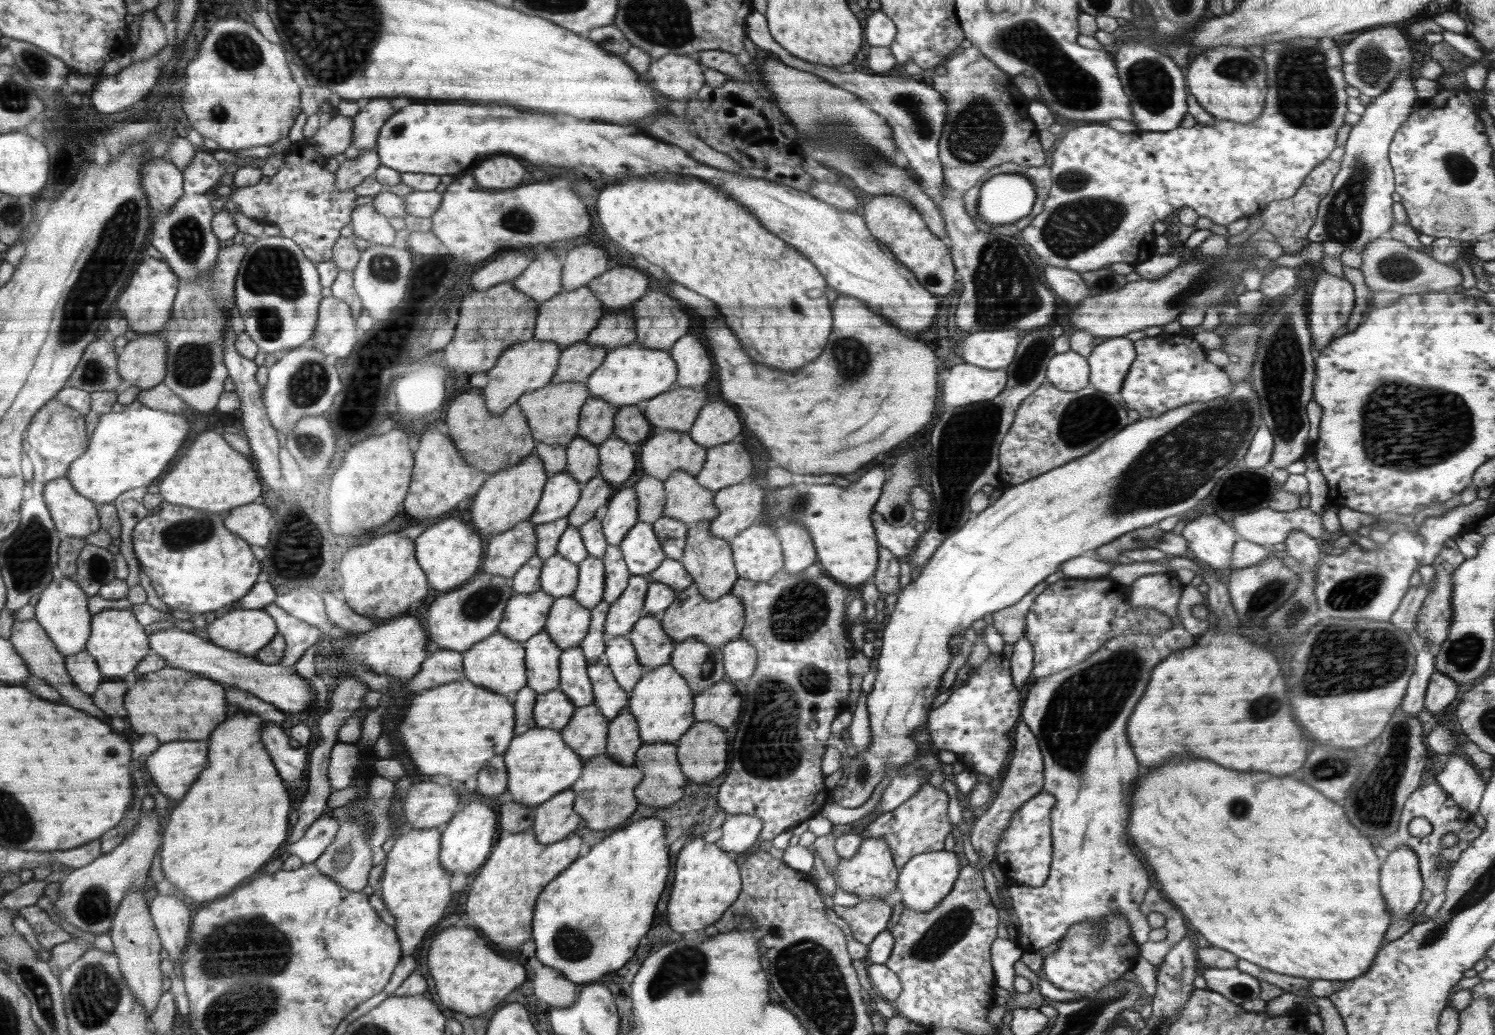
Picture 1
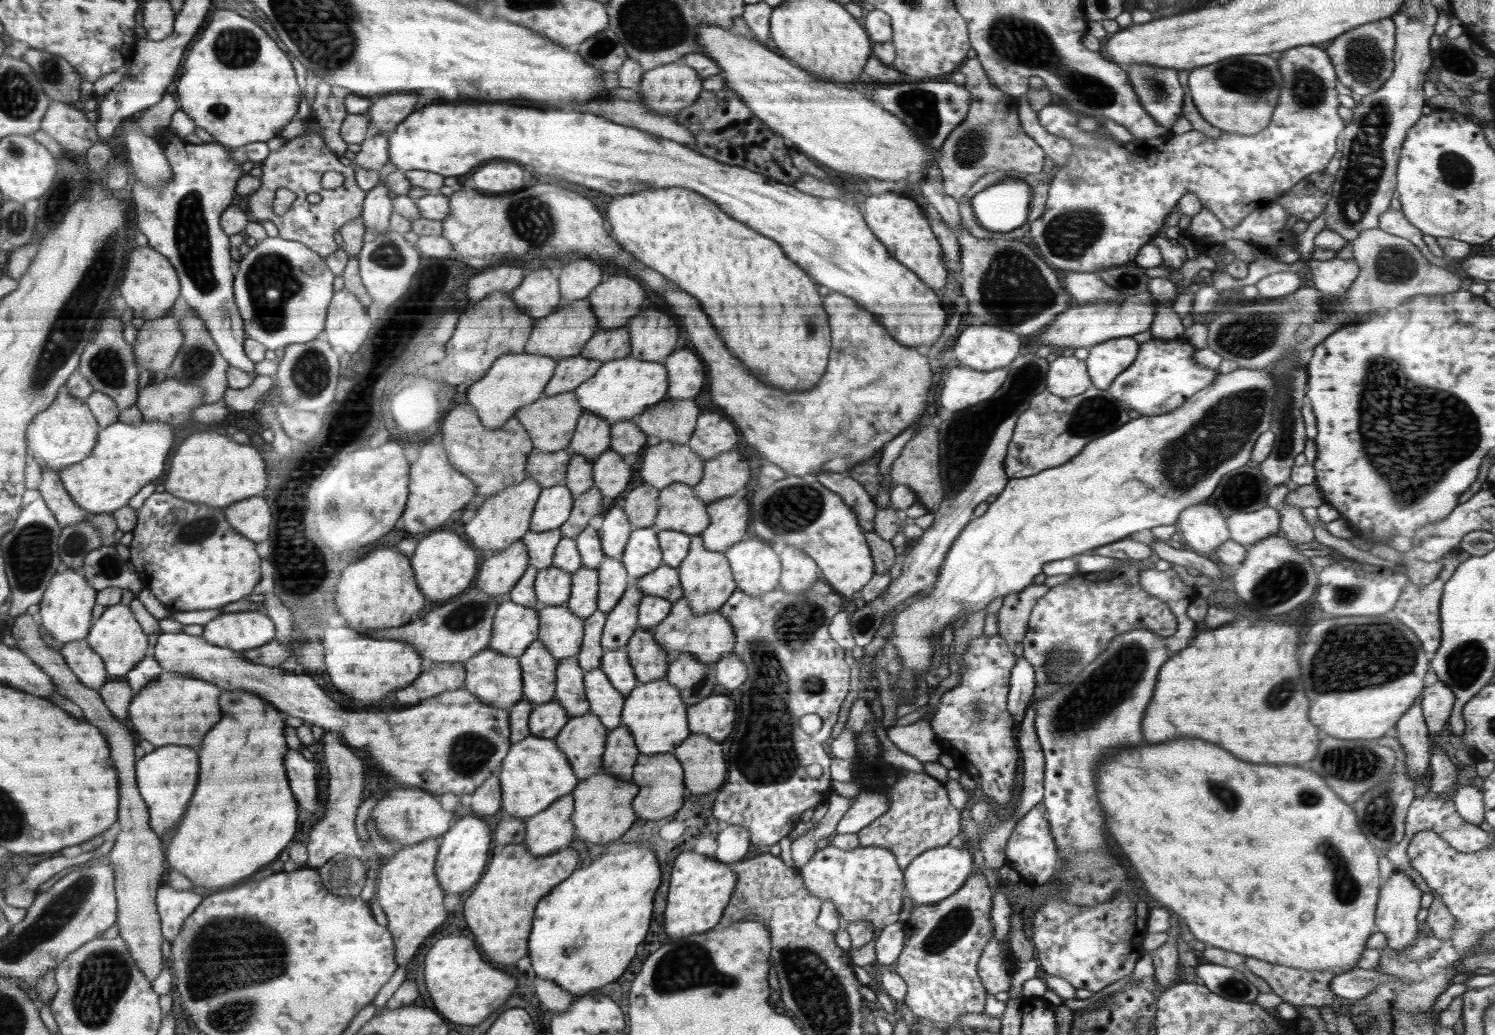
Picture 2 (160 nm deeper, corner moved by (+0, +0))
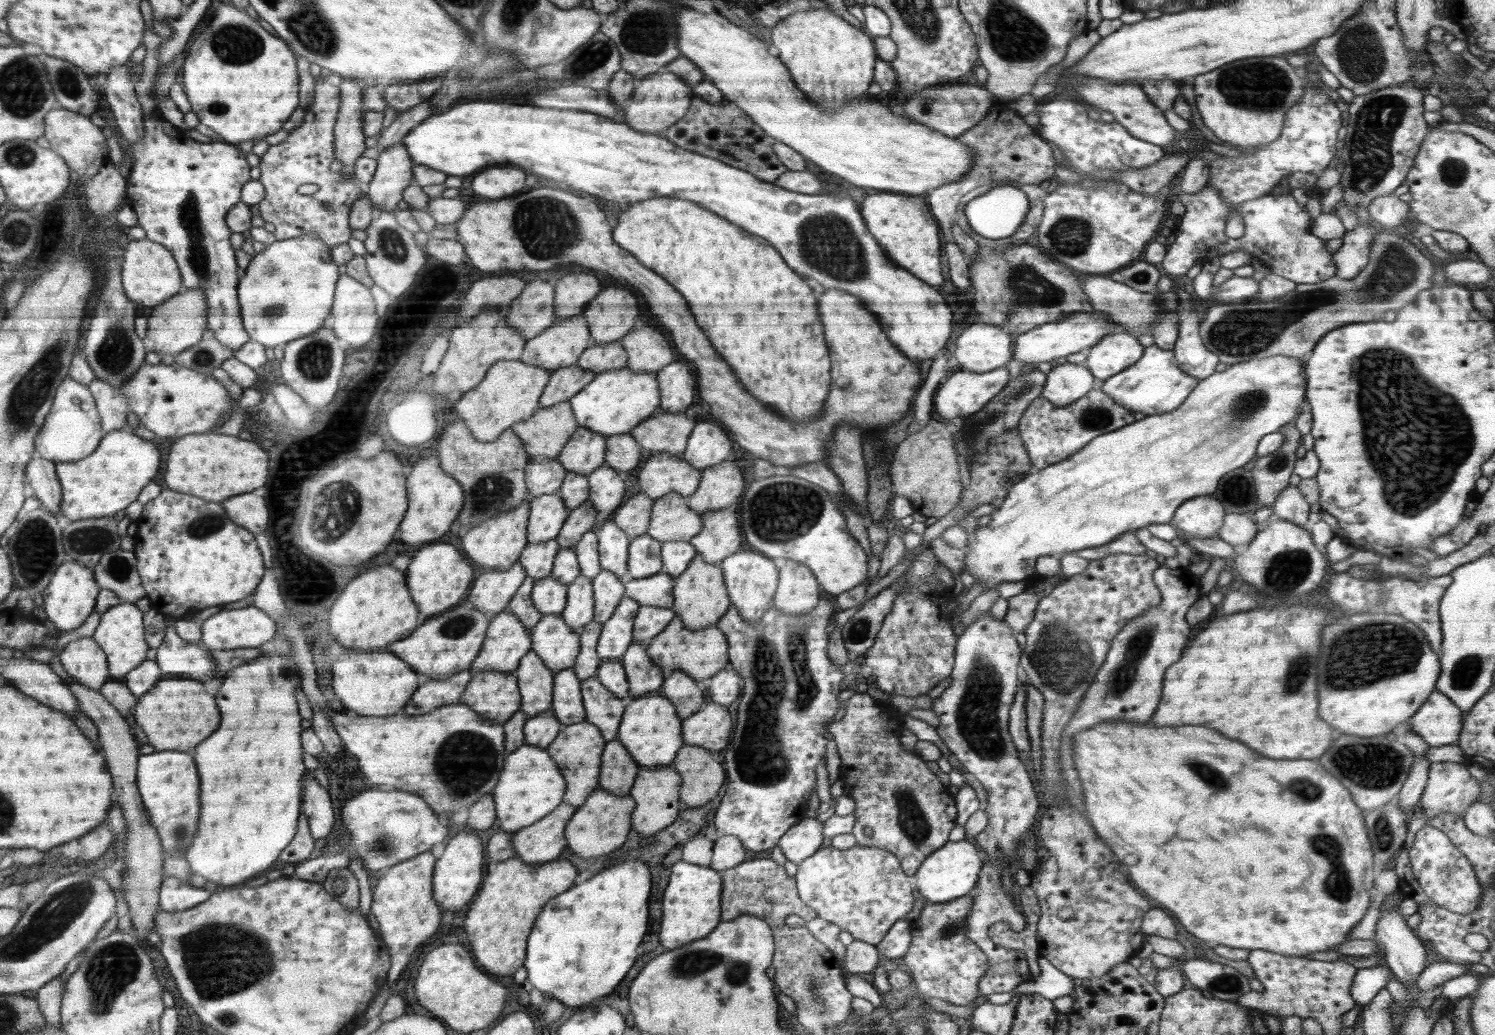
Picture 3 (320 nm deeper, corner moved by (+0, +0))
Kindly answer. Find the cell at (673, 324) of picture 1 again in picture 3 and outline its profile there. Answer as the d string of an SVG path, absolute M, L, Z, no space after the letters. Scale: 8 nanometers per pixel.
M643 326L619 341L627 351L627 367L632 372L656 375L667 364L674 362L674 352L668 346L666 336L654 330L654 326Z

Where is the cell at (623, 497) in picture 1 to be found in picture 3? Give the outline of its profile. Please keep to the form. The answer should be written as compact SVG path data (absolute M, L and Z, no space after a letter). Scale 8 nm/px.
M612 517L604 521L597 532L599 564L604 570L613 572L618 578L628 578L628 552L631 541L628 535L613 523Z

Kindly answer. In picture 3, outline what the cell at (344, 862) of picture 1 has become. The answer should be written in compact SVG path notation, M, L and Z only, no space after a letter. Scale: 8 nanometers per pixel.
M348 867L333 868L326 874L326 881L321 884L346 909L354 910L359 908L359 883Z

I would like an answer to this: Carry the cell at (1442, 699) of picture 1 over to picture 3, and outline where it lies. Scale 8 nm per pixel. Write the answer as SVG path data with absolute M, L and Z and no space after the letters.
M1434 689L1405 724L1430 747L1455 744L1463 727L1462 712L1445 694Z

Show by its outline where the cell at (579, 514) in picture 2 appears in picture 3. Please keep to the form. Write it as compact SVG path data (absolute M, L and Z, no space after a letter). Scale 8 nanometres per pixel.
M589 499L578 506L578 508L570 510L568 519L555 538L558 542L558 547L560 549L574 550L576 545L580 543L583 535L590 531L594 522L597 522L597 513L595 505Z

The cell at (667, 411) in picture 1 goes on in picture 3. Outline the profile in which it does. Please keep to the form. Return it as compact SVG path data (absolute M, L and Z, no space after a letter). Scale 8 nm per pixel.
M658 410L629 434L646 452L681 456L694 428L694 420L686 414Z

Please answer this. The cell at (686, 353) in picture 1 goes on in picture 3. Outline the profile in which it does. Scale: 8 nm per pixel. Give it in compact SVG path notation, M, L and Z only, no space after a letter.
M676 361L667 364L657 372L659 381L659 411L666 413L684 413L694 402L696 378L690 372L690 364Z

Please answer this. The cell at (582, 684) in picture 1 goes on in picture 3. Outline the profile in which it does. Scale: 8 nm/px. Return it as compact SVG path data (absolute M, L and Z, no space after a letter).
M572 668L554 674L554 702L551 709L565 727L585 720L581 680Z

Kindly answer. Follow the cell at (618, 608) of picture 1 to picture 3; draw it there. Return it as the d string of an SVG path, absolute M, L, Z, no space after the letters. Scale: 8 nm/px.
M624 594L612 616L602 625L597 642L597 655L601 662L621 662L634 641L635 616L639 607L636 600Z

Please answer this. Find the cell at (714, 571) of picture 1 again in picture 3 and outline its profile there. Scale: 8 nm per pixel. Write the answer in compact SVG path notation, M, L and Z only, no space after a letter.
M696 553L696 557L692 559L688 568L675 578L672 608L675 616L683 620L684 628L694 632L716 625L731 605L722 564L708 564L703 560L702 555Z

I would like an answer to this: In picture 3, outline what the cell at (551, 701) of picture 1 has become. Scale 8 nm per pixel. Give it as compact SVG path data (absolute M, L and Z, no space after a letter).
M549 709L527 719L523 726L524 742L545 749L558 738L563 727L553 709Z

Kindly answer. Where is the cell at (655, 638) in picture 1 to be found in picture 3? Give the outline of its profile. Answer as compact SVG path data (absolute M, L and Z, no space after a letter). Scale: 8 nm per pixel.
M635 642L627 648L621 663L627 673L627 680L630 682L630 694L627 701L641 698L644 694L661 692L666 678L663 676L663 669L651 660L647 652L647 644Z

